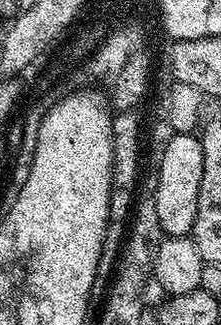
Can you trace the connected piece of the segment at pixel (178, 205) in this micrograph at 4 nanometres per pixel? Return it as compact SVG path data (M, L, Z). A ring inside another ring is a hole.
M173 133L168 138L162 159L155 165L158 189L155 191L159 227L165 237L187 237L193 232L195 215L199 211L199 183L203 183L203 147L200 136Z

